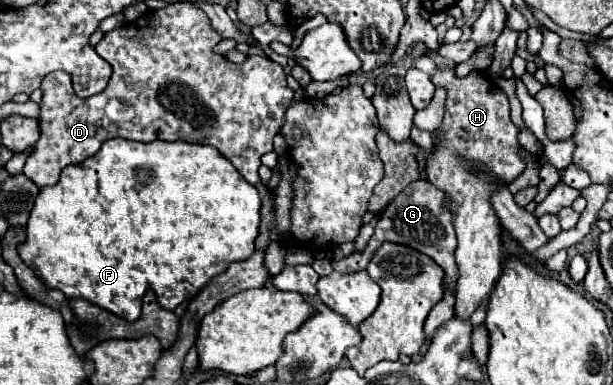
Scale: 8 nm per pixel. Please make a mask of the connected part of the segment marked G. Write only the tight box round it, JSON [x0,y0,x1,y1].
[331,180,459,294]

